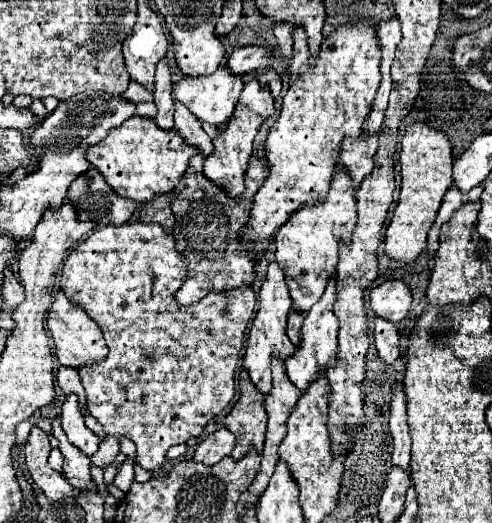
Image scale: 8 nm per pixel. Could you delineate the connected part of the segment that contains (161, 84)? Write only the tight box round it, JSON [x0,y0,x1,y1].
[154,60,174,130]

